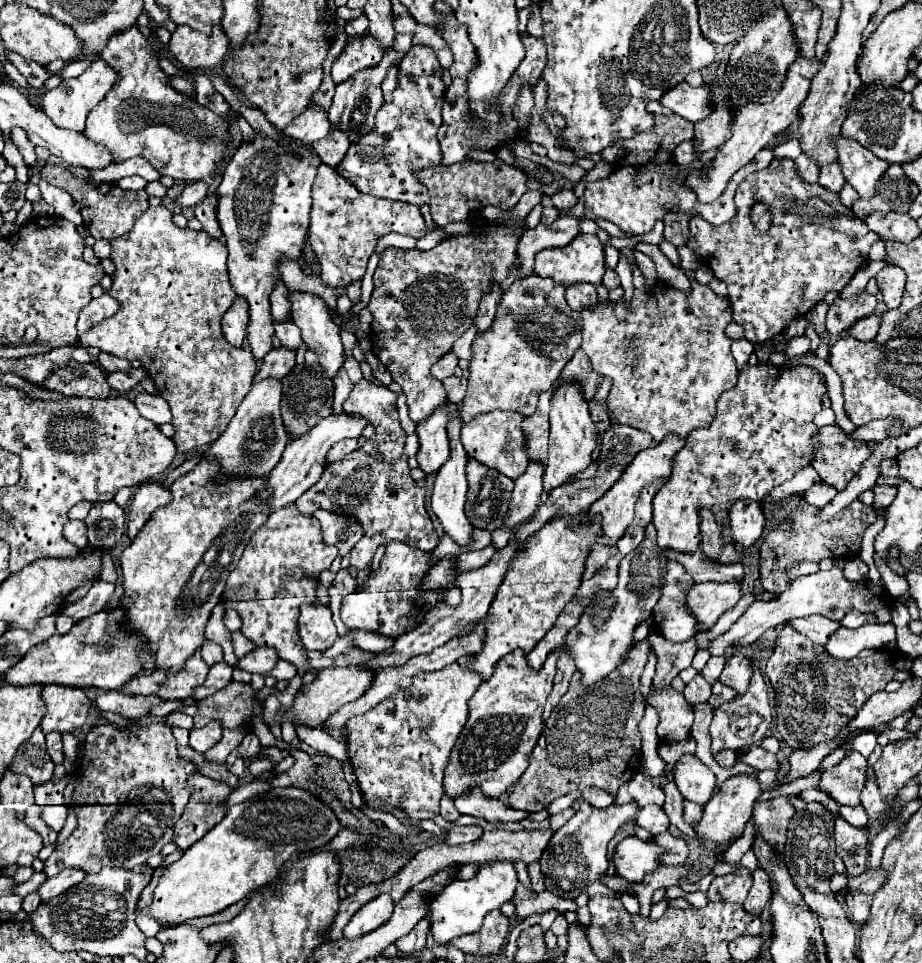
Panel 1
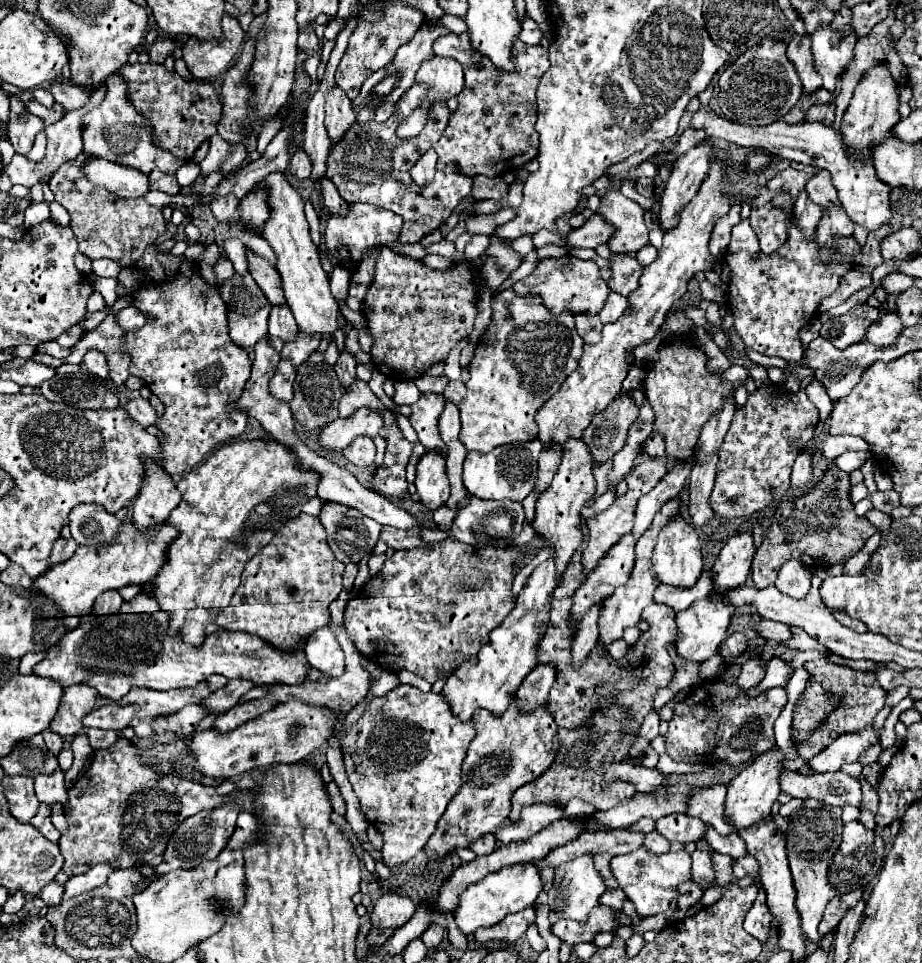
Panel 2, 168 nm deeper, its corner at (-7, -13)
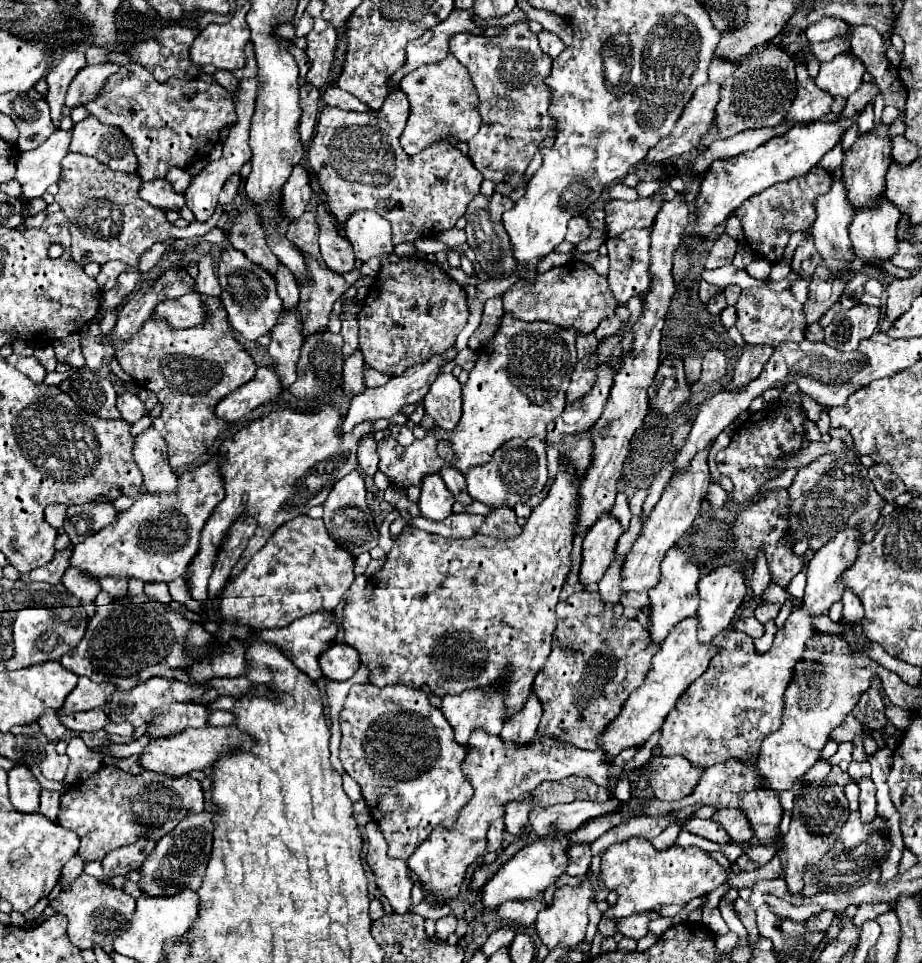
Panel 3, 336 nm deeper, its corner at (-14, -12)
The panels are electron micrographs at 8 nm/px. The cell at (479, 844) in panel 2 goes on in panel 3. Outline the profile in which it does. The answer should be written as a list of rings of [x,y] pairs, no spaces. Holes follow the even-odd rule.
[[[498,818],[496,822],[492,822],[490,830],[488,830],[488,852],[496,852],[502,848],[502,832],[504,832],[504,820]]]

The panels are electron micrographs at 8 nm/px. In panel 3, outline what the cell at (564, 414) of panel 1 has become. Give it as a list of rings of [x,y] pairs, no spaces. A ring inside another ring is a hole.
[[[560,466],[554,484],[548,490],[548,496],[534,508],[532,516],[528,518],[528,522],[522,528],[522,534],[512,540],[492,540],[482,534],[476,534],[474,538],[466,538],[466,540],[454,540],[454,538],[440,538],[438,534],[428,534],[410,524],[404,526],[404,530],[394,540],[394,546],[386,556],[386,564],[380,568],[380,572],[376,572],[374,576],[368,578],[368,580],[386,580],[386,586],[378,584],[378,582],[374,582],[374,584],[370,582],[364,590],[348,596],[346,606],[344,606],[342,628],[344,628],[346,644],[358,650],[362,664],[370,670],[370,682],[376,686],[386,686],[386,684],[406,684],[412,688],[428,686],[430,692],[440,698],[446,694],[462,694],[464,690],[470,690],[470,688],[488,688],[488,686],[502,684],[504,706],[506,706],[504,718],[510,718],[510,714],[518,712],[530,696],[534,676],[540,672],[540,666],[544,666],[544,662],[550,654],[550,640],[552,640],[552,632],[556,628],[556,610],[554,608],[558,604],[558,594],[562,590],[562,584],[566,582],[566,576],[570,572],[570,550],[572,550],[574,524],[576,524],[576,512],[578,512],[578,502],[576,502],[578,482],[580,480],[572,466]]]

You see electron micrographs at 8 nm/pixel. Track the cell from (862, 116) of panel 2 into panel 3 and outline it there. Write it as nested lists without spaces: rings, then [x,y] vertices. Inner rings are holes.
[[[880,124],[870,134],[858,136],[854,146],[844,154],[844,166],[842,166],[844,176],[842,176],[842,180],[844,180],[844,186],[848,190],[848,202],[854,208],[878,208],[878,204],[882,202],[884,176],[888,172],[888,166],[892,164],[888,128],[890,126]]]

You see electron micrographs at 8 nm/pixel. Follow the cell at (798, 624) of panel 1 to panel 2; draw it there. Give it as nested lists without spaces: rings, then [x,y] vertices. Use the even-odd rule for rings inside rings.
[[[761,619],[757,623],[757,631],[765,637],[765,639],[773,639],[773,641],[785,641],[785,639],[793,639],[793,631],[791,625],[785,623],[777,623],[777,621],[767,621]]]

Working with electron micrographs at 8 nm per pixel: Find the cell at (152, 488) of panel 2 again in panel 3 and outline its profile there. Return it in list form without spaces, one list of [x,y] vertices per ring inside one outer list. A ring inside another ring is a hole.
[[[152,426],[134,438],[134,460],[148,492],[174,492],[178,488],[178,476],[168,464],[166,442]]]

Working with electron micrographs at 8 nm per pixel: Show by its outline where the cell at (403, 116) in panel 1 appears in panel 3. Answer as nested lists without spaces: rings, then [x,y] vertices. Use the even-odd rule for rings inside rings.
[[[402,90],[392,92],[378,114],[322,108],[316,134],[308,146],[306,166],[318,178],[322,200],[340,230],[344,230],[348,214],[366,208],[392,224],[394,244],[436,238],[440,232],[454,228],[468,202],[480,192],[482,174],[452,144],[432,144],[416,156],[408,156],[402,150],[398,138],[409,114],[410,103]]]

